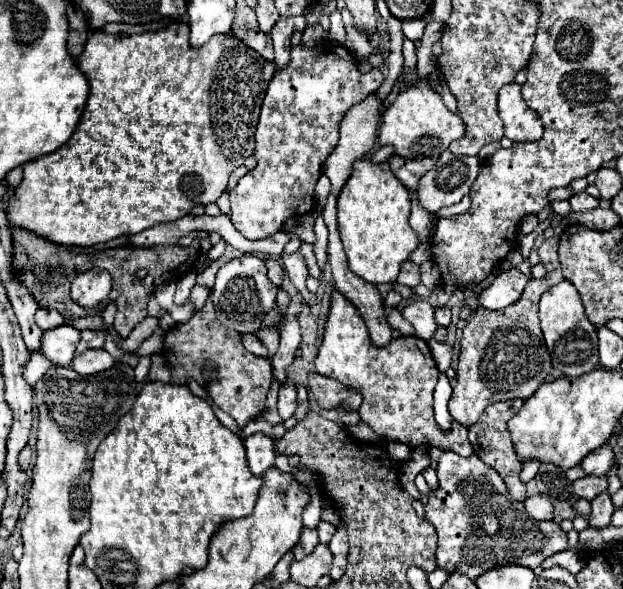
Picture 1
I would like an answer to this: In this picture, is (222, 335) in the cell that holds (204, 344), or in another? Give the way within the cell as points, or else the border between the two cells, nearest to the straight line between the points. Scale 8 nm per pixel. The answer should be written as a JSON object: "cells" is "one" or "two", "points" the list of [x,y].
{"cells":"one","points":[[213,342]]}

